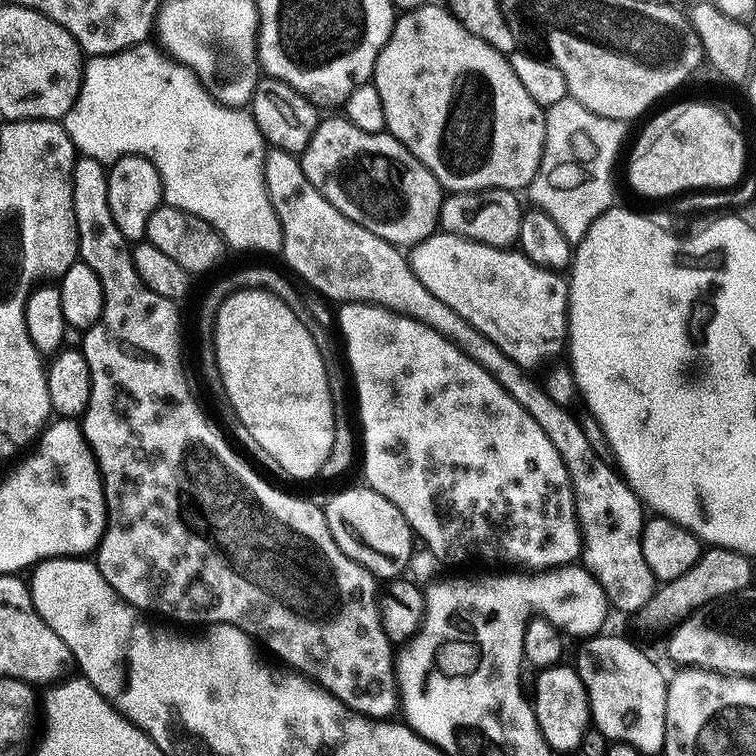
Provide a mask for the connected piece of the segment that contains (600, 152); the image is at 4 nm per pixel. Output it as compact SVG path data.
M566 98L562 102L554 102L554 106L546 109L546 138L544 139L544 153L540 165L530 185L532 200L537 209L550 218L554 218L554 226L562 230L569 244L575 246L590 230L592 223L603 214L606 209L613 207L612 200L612 167L616 164L616 155L620 152L620 143L624 140L625 121L602 118L577 100Z

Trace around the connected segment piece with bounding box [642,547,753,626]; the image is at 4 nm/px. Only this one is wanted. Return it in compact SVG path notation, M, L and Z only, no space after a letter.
M709 547L706 555L701 554L694 562L694 566L686 570L686 574L673 580L665 580L655 589L648 604L642 609L643 615L648 615L650 619L657 620L660 624L675 625L690 616L695 608L723 601L731 592L742 591L752 580L752 564L753 561L742 552L731 552L729 548Z

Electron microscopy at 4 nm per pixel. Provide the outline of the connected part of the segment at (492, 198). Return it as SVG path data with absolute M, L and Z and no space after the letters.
M483 188L477 192L454 192L440 202L438 224L445 232L453 232L468 240L476 240L495 248L512 248L520 239L522 207L515 191L507 188Z

